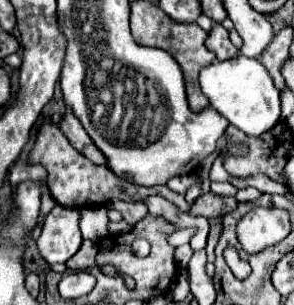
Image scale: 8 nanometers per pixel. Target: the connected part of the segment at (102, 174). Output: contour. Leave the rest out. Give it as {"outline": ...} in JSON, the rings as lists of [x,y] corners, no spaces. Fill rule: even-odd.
{"outline":[[[43,125],[39,129],[35,147],[29,153],[27,161],[29,161],[29,165],[43,165],[47,169],[47,173],[49,173],[47,183],[49,183],[49,189],[53,191],[53,199],[63,207],[81,209],[83,205],[105,205],[115,197],[135,203],[135,201],[143,201],[143,197],[147,197],[147,195],[161,195],[167,201],[175,203],[185,213],[189,213],[189,209],[191,209],[191,205],[185,201],[185,195],[171,191],[167,185],[157,185],[157,187],[135,185],[135,183],[123,181],[117,175],[113,175],[113,171],[109,167],[93,165],[87,157],[77,153],[77,149],[69,143],[69,139],[61,133],[61,129],[57,125]]]}

